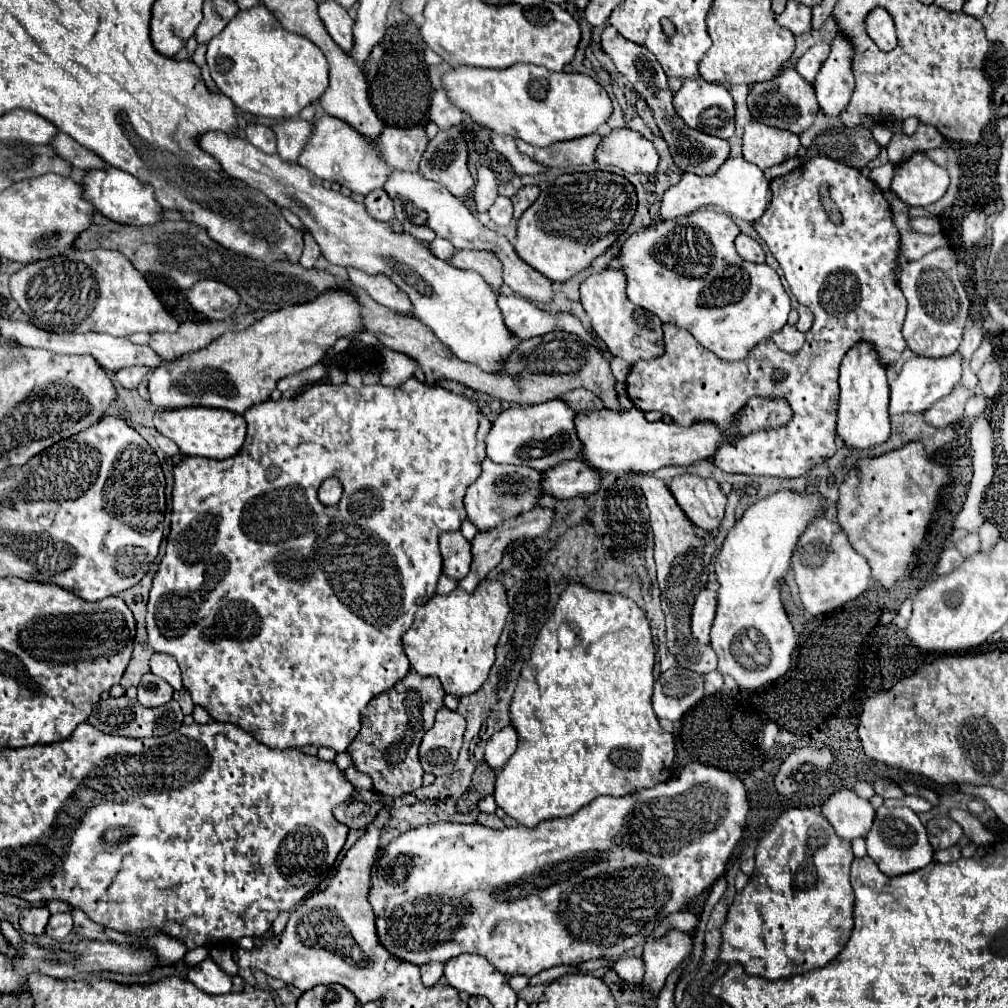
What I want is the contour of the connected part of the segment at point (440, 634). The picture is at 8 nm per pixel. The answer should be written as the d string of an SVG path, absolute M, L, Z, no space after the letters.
M484 578L474 592L456 588L450 594L436 594L418 608L414 624L402 636L410 666L422 676L438 676L446 694L466 696L476 692L490 674L494 648L508 612L506 590L492 578Z

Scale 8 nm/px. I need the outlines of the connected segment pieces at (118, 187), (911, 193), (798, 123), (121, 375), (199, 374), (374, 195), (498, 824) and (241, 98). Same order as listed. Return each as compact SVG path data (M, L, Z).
M106 166L102 170L92 170L84 178L84 196L92 200L94 208L102 212L106 218L120 222L120 224L134 224L134 226L150 226L162 220L164 208L154 198L154 190L150 184L136 180L132 174Z
M916 152L894 170L892 192L908 206L928 206L940 200L946 188L948 172L934 164L924 152Z
M788 66L786 70L776 80L756 84L756 86L750 88L750 92L748 92L748 110L750 110L752 118L762 122L762 124L784 128L784 130L790 130L794 134L802 134L812 126L812 122L816 118L816 112L818 112L816 96L814 96L812 84L808 84L796 72L796 68Z
M120 368L116 372L116 378L120 382L122 388L128 388L128 390L136 390L136 386L140 384L140 380L150 372L150 368Z
M344 290L328 292L312 302L266 314L244 330L222 334L200 352L162 364L148 374L148 396L160 408L210 406L244 414L248 408L266 402L278 380L312 368L338 338L362 330L356 298Z
M372 190L364 198L364 206L366 206L366 212L376 220L382 220L382 222L394 220L394 206L392 206L392 200L388 200L384 190Z
M480 812L480 814L478 814L478 822L480 822L482 826L488 826L488 828L504 828L502 818L498 818L496 814L484 814L484 812Z
M262 4L240 10L230 24L208 42L206 60L220 92L226 94L236 108L256 116L296 116L328 88L328 62L322 50L308 38L284 30Z

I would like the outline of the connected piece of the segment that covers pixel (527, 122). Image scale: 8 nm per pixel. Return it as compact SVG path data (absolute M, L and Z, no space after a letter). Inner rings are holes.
M514 64L506 70L488 70L476 66L454 66L442 76L442 86L448 92L448 100L472 116L480 126L490 128L496 134L508 134L520 138L532 146L550 146L560 140L574 140L596 132L612 114L612 102L606 90L590 76L574 72L550 72L542 66Z

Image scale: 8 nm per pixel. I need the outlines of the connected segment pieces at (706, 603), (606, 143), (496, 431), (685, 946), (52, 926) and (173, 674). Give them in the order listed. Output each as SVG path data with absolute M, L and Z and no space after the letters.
M704 588L692 608L692 634L702 644L710 642L710 628L716 616L716 592Z
M630 128L612 130L596 150L598 165L618 166L628 174L654 174L658 160L660 156L652 142Z
M560 400L536 406L514 406L502 410L486 436L486 456L496 464L518 464L534 470L580 456L580 442L574 434L574 412Z
M672 930L660 940L648 940L644 946L642 960L646 964L646 974L642 984L646 984L656 996L668 974L692 952L692 938L686 932Z
M52 914L46 926L46 934L54 940L62 940L72 932L72 916L70 914Z
M152 654L150 658L150 670L164 678L174 690L182 690L182 678L180 678L180 668L176 664L176 660L170 654Z

